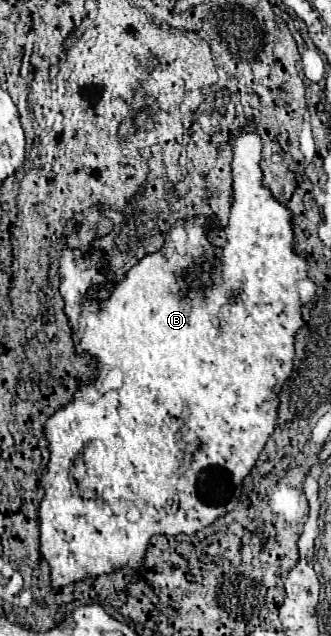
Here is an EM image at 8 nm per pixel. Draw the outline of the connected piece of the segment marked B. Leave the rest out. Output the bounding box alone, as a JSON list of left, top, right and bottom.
[38,116,308,590]

